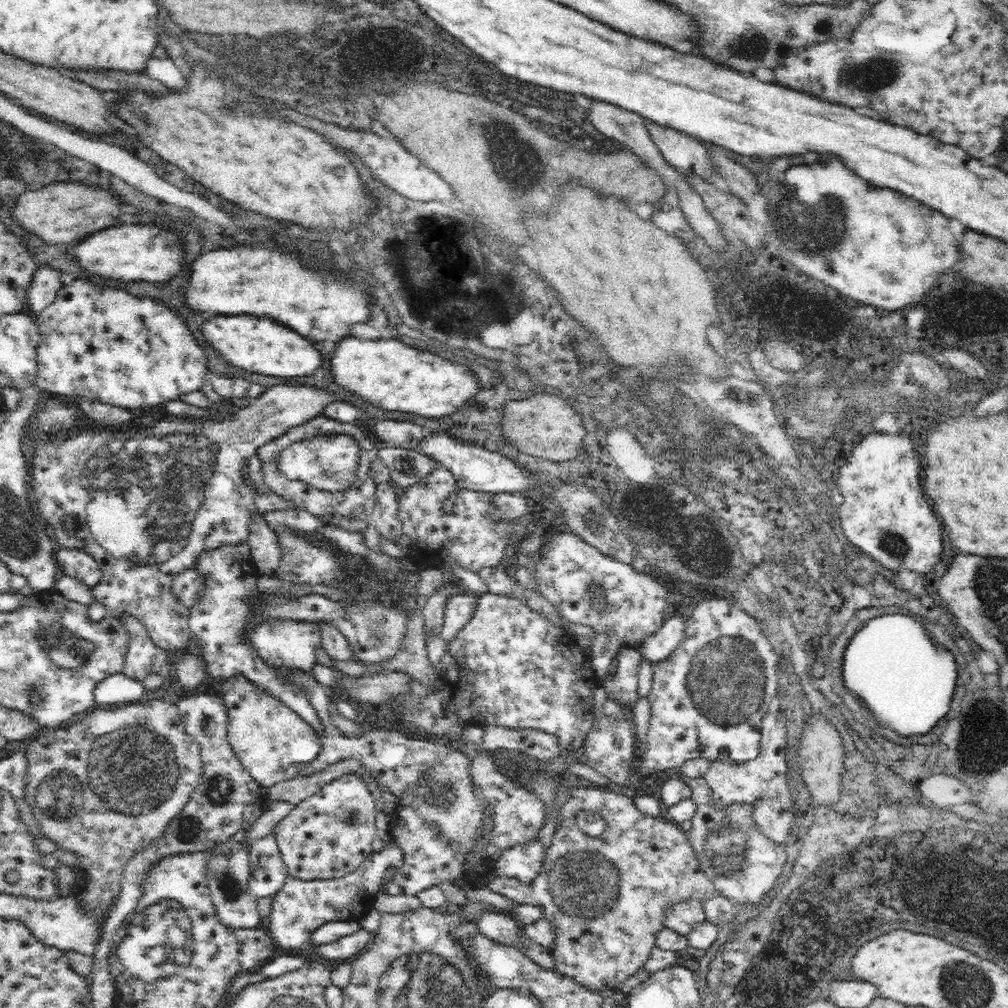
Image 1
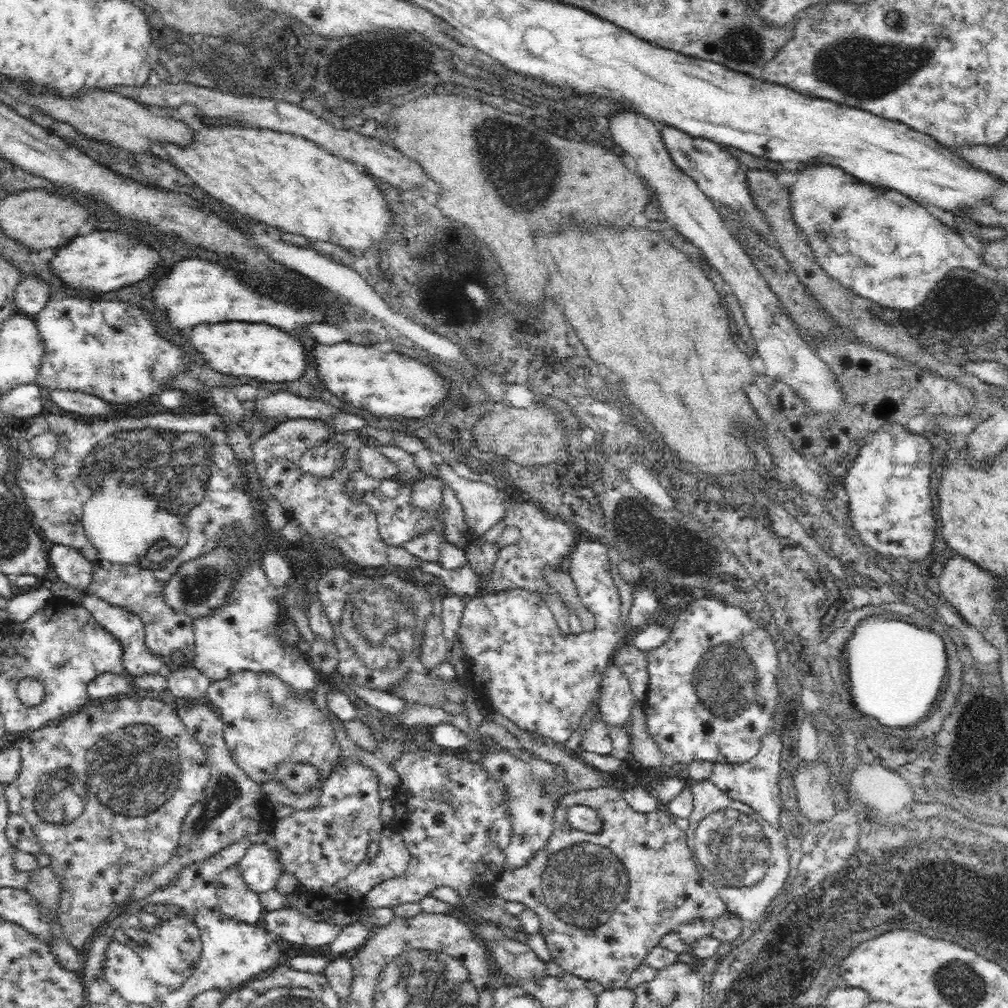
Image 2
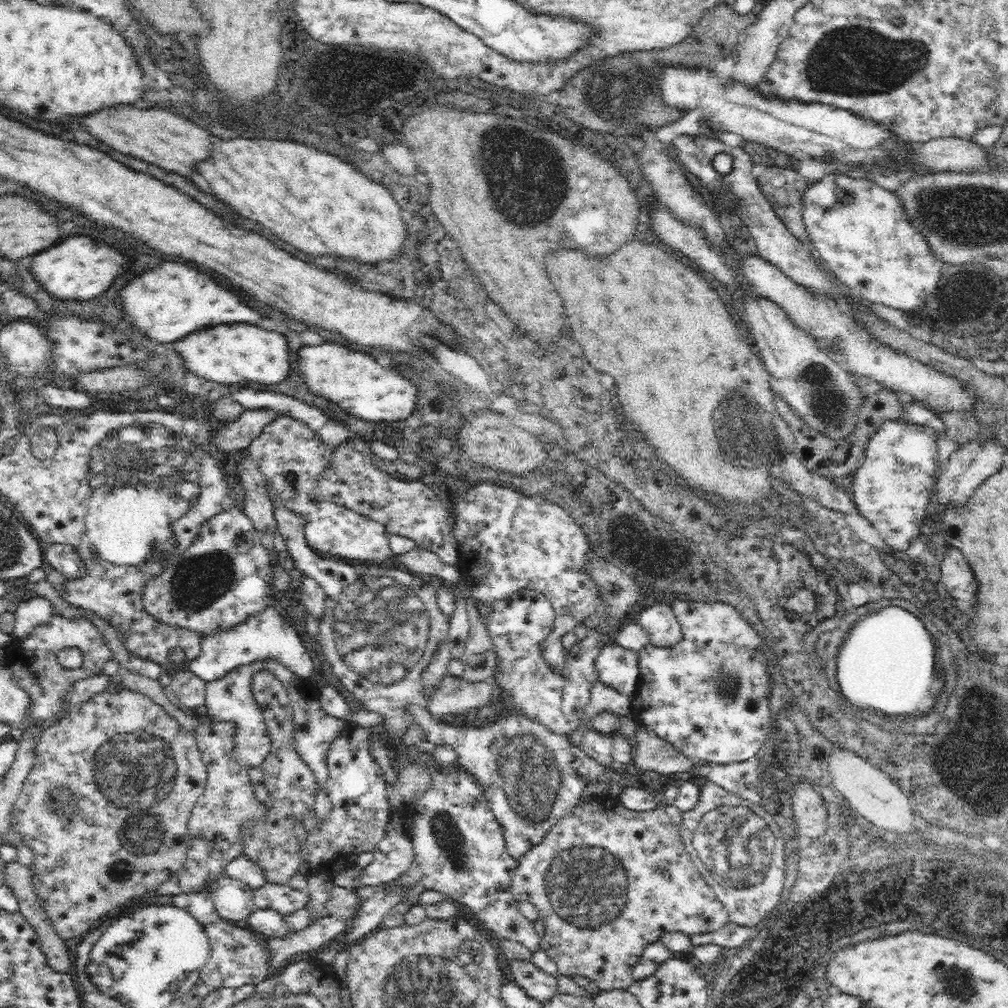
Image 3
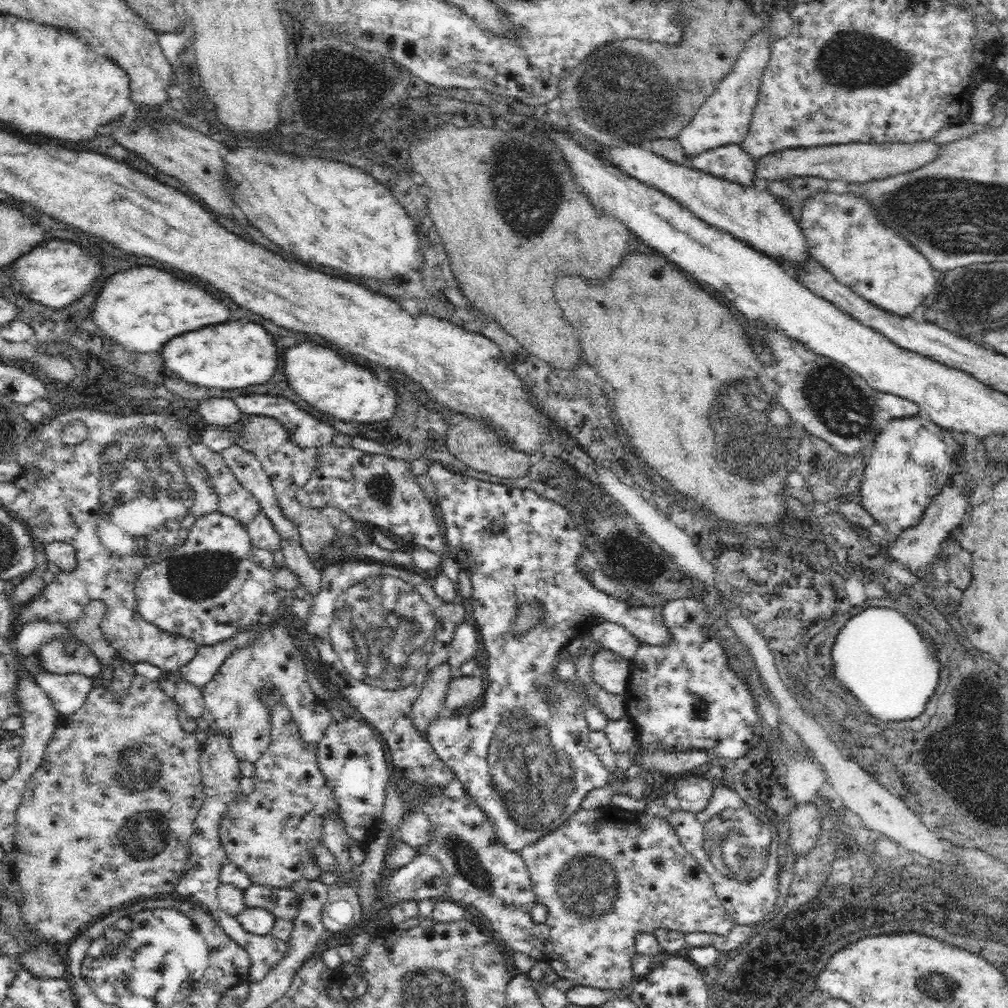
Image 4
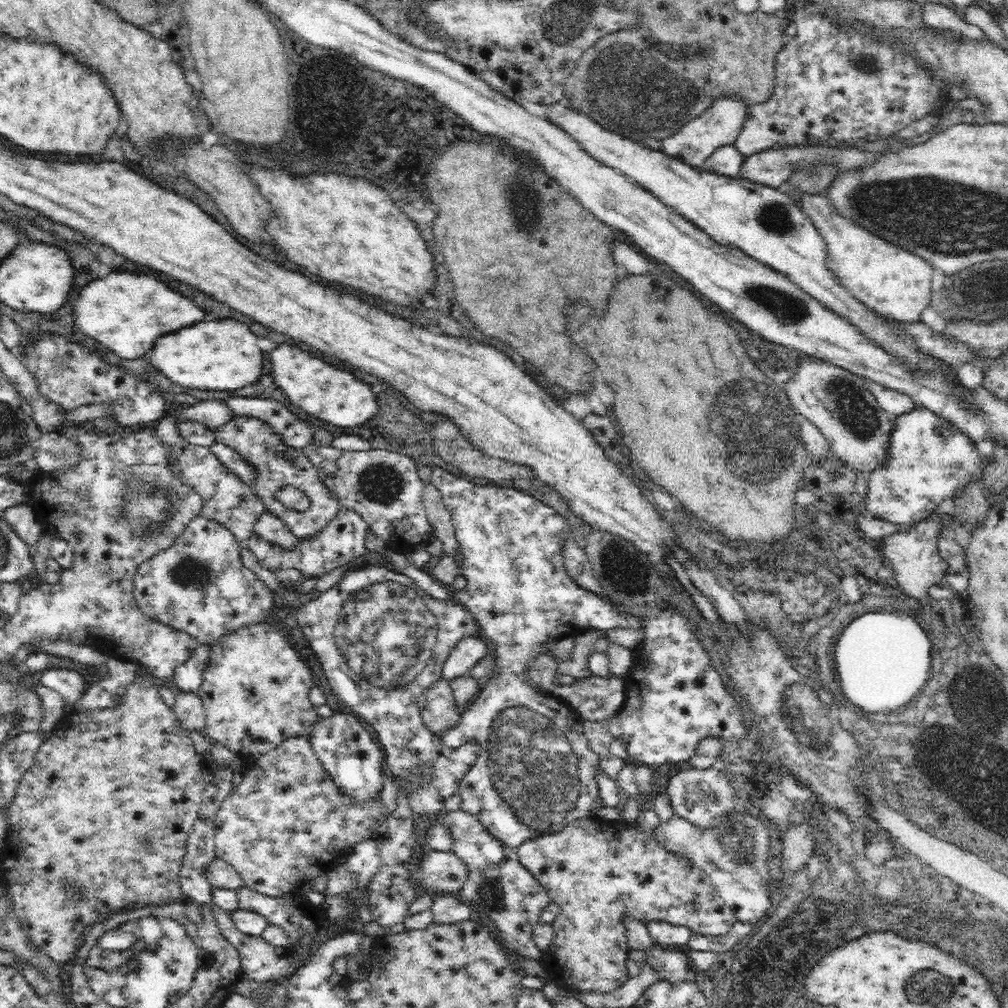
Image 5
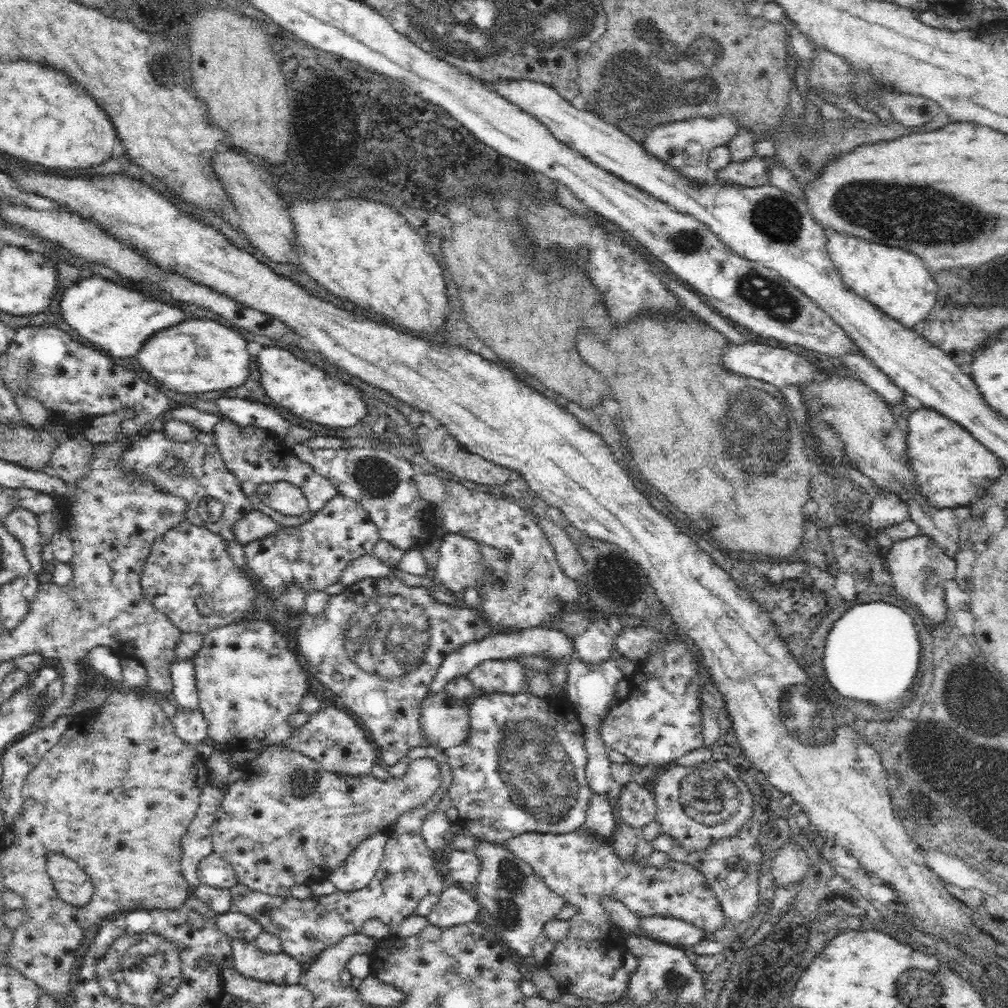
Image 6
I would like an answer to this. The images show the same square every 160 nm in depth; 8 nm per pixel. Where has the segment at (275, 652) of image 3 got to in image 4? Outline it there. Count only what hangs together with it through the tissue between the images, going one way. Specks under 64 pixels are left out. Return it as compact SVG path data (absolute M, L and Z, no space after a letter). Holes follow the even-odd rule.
M251 631L241 632L239 635L223 640L218 644L204 645L197 649L197 652L184 666L180 667L180 674L189 685L201 689L216 674L218 666L224 662L224 658L234 648L240 648L248 642Z

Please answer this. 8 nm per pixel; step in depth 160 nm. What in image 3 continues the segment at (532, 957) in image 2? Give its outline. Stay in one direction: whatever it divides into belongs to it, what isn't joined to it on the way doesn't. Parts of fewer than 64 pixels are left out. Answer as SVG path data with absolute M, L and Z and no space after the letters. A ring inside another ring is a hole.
M524 961L510 962L513 977L518 984L528 993L528 996L535 998L541 1005L545 1006L553 998L560 994L560 987L557 977L544 974L533 962Z

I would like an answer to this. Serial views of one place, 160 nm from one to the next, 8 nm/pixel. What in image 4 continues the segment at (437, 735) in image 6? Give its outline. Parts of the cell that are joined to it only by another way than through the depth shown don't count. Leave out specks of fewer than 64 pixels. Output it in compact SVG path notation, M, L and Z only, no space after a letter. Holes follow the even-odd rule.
M447 662L436 667L428 675L420 696L413 704L412 716L418 730L427 732L434 720L449 714L446 699L453 677Z

